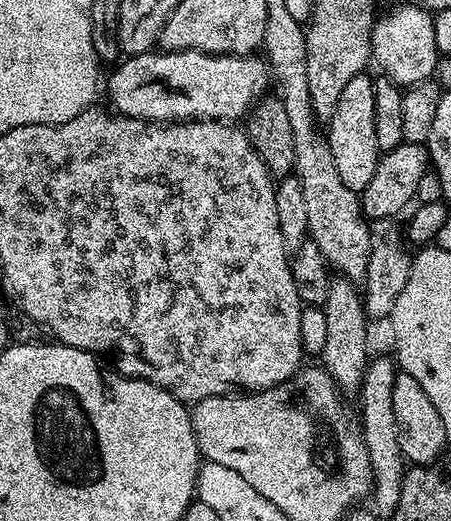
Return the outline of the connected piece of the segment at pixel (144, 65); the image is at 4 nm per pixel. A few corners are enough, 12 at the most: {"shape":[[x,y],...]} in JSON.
{"shape":[[151,50],[105,81],[117,115],[238,122],[272,73],[257,55]]}

